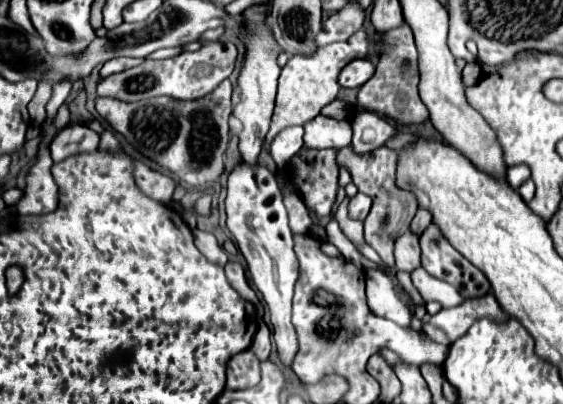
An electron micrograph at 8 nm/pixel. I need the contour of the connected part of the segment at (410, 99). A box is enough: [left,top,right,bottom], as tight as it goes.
[357,23,429,123]

